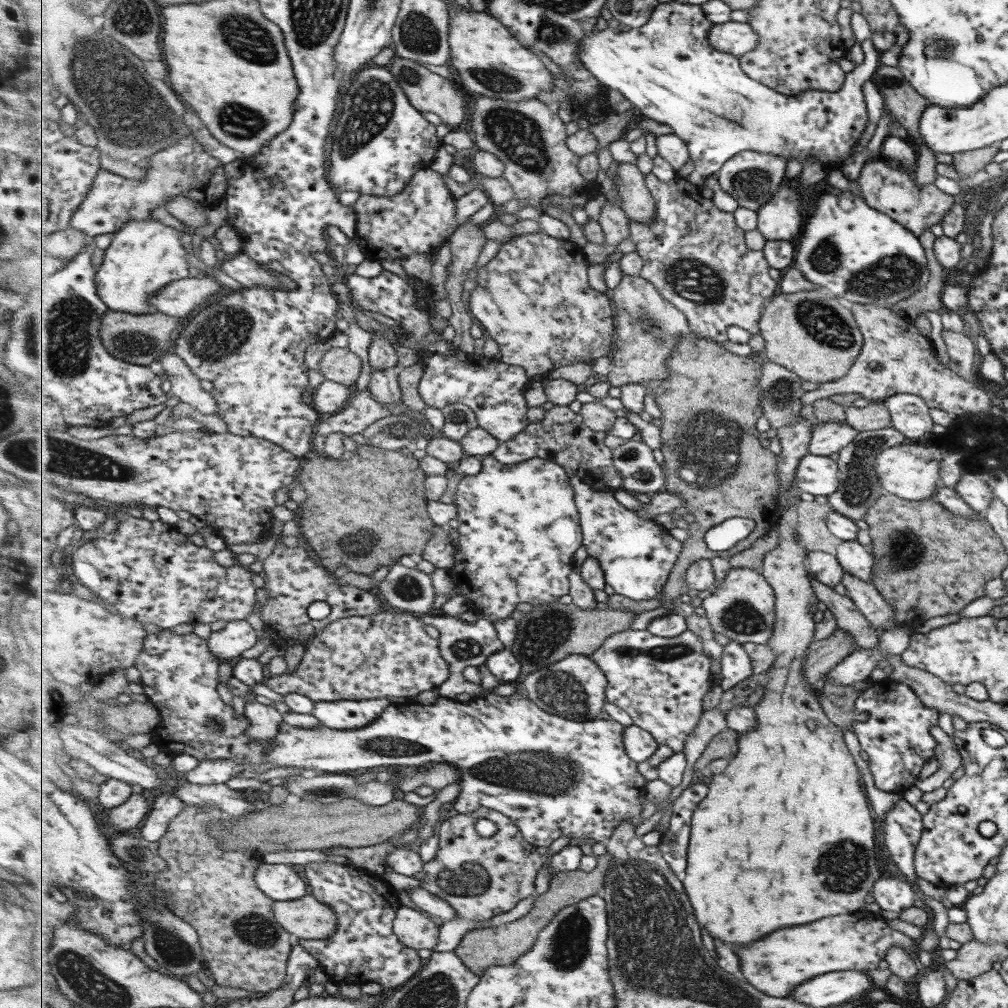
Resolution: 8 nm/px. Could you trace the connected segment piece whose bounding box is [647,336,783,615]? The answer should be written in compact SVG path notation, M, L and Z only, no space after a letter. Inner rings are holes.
M689 336L683 337L675 347L674 354L670 356L669 367L669 378L651 381L647 383L647 388L649 393L655 395L662 412L660 450L665 459L662 468L667 481L666 491L683 497L687 501L688 512L696 521L687 530L688 539L683 543L682 554L679 555L678 562L671 571L670 579L659 598L661 607L667 609L667 615L675 612L677 602L687 599L690 585L687 584L686 574L691 564L701 559L715 558L715 556L729 558L751 548L757 540L765 537L769 528L777 522L777 518L783 515L782 512L775 514L777 502L780 502L777 500L780 498L781 488L780 458L771 450L761 446L757 431L759 418L765 416L762 405L764 388L761 386L764 363L755 355L732 354L717 341ZM737 517L755 521L753 533L729 550L721 552L711 550L705 540L705 534L711 528Z

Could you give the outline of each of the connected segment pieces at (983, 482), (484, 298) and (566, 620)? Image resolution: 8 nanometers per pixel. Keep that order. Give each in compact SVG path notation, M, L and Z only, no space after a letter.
M961 474L954 492L963 499L965 504L975 511L983 513L989 508L991 500L995 498L987 479L982 474Z
M543 231L517 235L503 243L497 254L478 273L477 288L469 298L469 310L499 346L498 359L521 366L530 376L545 376L561 366L588 363L607 356L616 333L613 306L607 296L589 286L583 247L567 239L554 238Z
M553 602L534 606L518 620L515 642L511 645L513 654L522 664L523 674L530 675L536 670L566 659L572 654L592 655L610 636L631 628L639 613L629 610L583 610L574 603Z

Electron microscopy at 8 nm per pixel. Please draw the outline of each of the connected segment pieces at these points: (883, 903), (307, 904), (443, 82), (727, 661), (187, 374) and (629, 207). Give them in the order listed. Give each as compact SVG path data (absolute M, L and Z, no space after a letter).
M879 877L872 884L869 897L881 910L897 913L911 907L911 902L915 899L914 892L907 882L891 877Z
M313 893L295 901L275 901L276 920L296 939L329 940L338 931L338 916Z
M397 55L392 58L387 67L397 77L399 84L402 85L403 90L410 97L411 104L414 104L419 112L434 113L439 116L445 126L449 127L460 125L465 120L465 116L467 116L467 98L459 90L459 87L457 88L453 80L427 70L418 62L403 59Z
M738 641L731 642L724 647L721 656L721 683L724 691L737 686L743 680L754 674L754 665L750 653Z
M169 352L157 360L172 386L172 395L179 398L201 414L218 414L219 405L210 391L201 388L200 378L180 356Z
M630 162L619 163L616 171L616 184L618 194L622 198L621 207L628 214L629 219L649 224L654 222L654 216L658 212L658 203L652 195L650 188L646 185L646 173L636 164Z

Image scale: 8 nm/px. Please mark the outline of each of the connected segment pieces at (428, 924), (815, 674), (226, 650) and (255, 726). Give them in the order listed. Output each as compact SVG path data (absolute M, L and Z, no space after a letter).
M402 906L394 920L394 931L409 948L433 952L439 945L441 926L437 926L437 922L433 922L430 917L423 916L422 910Z
M842 628L836 629L827 638L814 640L806 651L806 660L802 663L807 684L819 691L825 683L830 670L842 662L856 646L855 639Z
M247 620L228 622L225 628L212 632L208 645L219 660L234 663L245 650L251 650L257 644L257 632Z
M256 700L244 704L243 714L251 720L247 734L259 740L273 740L278 733L280 722L283 721L283 716L274 707L263 705Z

